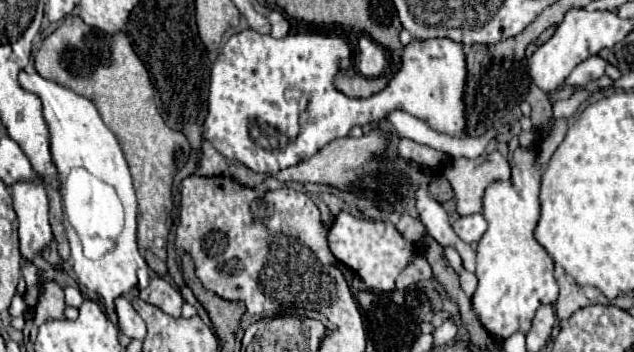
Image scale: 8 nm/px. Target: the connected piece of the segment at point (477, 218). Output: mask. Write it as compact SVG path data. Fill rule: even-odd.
M475 214L475 216L463 216L459 218L455 224L453 224L453 230L455 234L467 242L467 244L475 244L481 240L481 236L485 234L487 230L487 220L481 216L481 214Z

